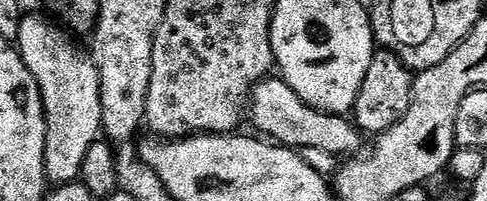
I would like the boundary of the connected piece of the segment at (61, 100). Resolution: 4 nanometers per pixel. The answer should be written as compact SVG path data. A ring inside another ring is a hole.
M23 16L16 48L42 92L42 110L46 116L44 163L49 184L68 185L81 178L84 155L90 145L100 140L100 79L93 56L87 50L85 53L65 28L42 17Z

